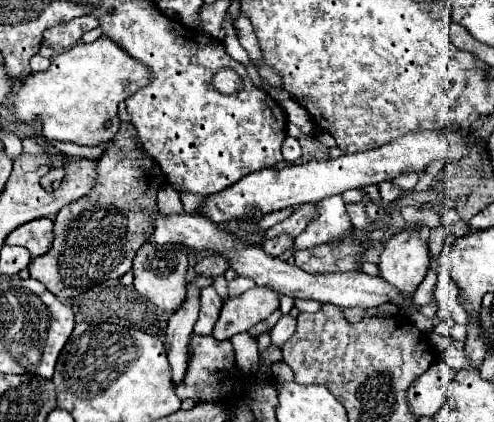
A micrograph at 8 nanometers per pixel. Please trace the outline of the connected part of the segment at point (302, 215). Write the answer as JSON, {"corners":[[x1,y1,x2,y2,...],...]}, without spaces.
{"corners":[[305,204,305,206,297,208,297,212,293,212,287,220,283,220,283,222,275,224,273,228,265,230,263,240,267,240,267,238,277,238,277,236,283,236,283,234,285,234,285,236,291,236,291,238,297,238,297,236,305,230,309,214,313,214,309,204]]}

